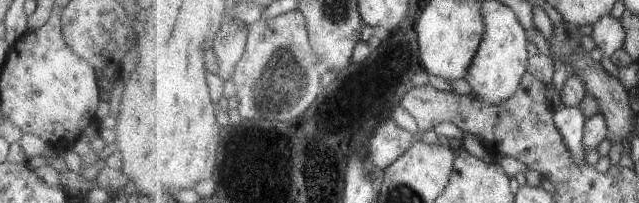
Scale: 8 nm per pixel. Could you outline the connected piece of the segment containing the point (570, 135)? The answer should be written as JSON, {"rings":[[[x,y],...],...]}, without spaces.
{"rings":[[[566,107],[558,110],[555,114],[555,122],[558,126],[558,131],[562,133],[564,143],[568,145],[574,161],[578,165],[586,163],[584,160],[584,133],[586,125],[586,115],[582,113],[579,107]]]}

